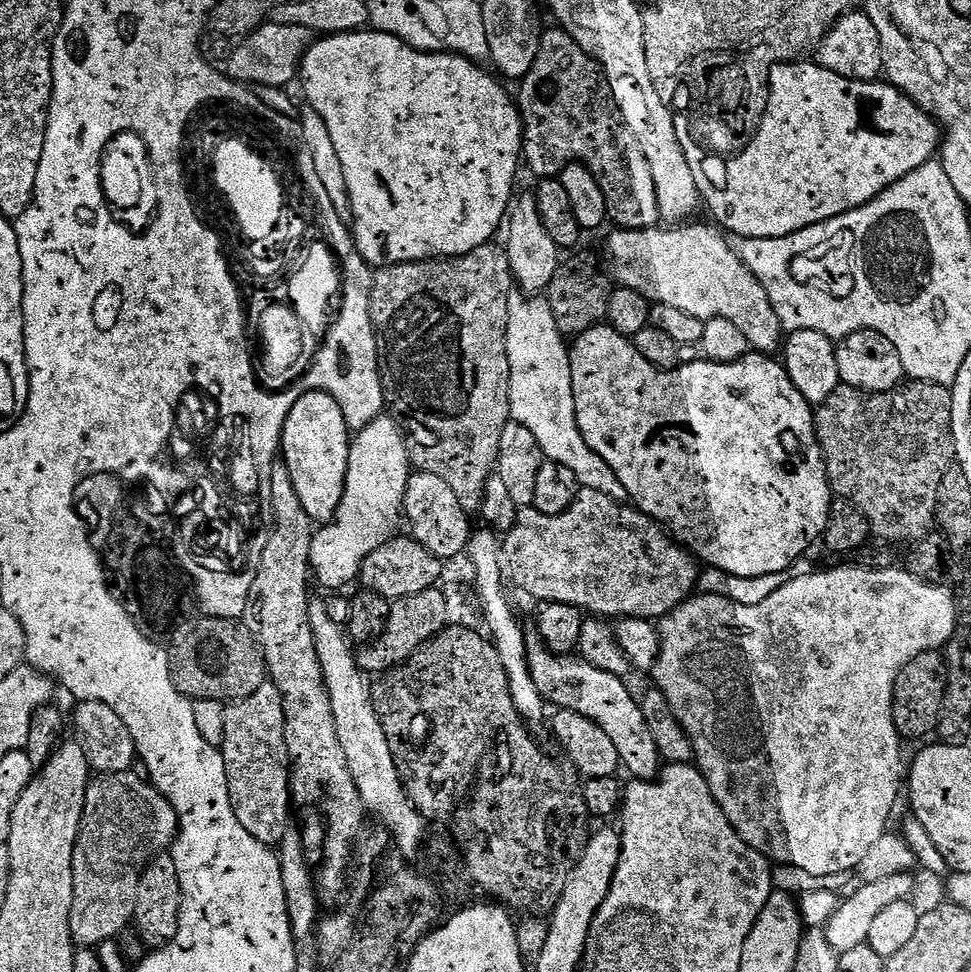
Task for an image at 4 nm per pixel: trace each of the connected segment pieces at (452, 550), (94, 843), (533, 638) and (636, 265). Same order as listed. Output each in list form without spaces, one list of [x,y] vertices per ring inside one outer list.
[[[413,471],[408,478],[406,494],[404,495],[403,519],[408,520],[410,535],[417,540],[430,554],[434,554],[440,561],[453,558],[456,554],[466,551],[468,541],[474,533],[469,513],[465,512],[462,502],[458,502],[458,494],[438,478],[438,474],[426,474]]]
[[[133,770],[97,775],[86,790],[86,806],[80,833],[74,846],[74,906],[72,907],[72,942],[81,949],[95,949],[96,944],[112,940],[136,919],[136,899],[140,873],[153,856],[171,849],[180,827],[176,811],[151,782],[138,778]]]
[[[535,630],[529,631],[527,638],[530,674],[545,701],[552,703],[553,700],[557,709],[577,712],[602,726],[610,742],[614,742],[614,747],[618,749],[623,771],[628,771],[632,780],[655,780],[662,767],[658,746],[654,746],[654,738],[646,727],[646,718],[642,718],[639,699],[635,695],[632,697],[631,690],[623,684],[625,681],[612,673],[603,672],[579,655],[554,655]]]
[[[696,223],[613,231],[613,236],[608,240],[608,260],[612,263],[611,279],[617,285],[647,296],[649,301],[672,304],[674,310],[694,314],[694,318],[699,320],[726,318],[726,322],[732,322],[734,326],[738,326],[738,330],[742,330],[749,349],[765,354],[775,353],[775,348],[777,351],[782,344],[782,329],[766,290],[758,282],[758,278],[754,278],[751,270],[740,261],[735,247],[731,243],[728,245],[723,240],[725,237],[715,227],[707,228],[704,224]]]

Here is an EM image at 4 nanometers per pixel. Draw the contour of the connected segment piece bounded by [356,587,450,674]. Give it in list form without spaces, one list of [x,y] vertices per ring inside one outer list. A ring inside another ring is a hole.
[[[439,587],[422,590],[422,594],[407,596],[392,604],[388,628],[374,641],[365,643],[356,652],[356,661],[366,674],[387,674],[407,664],[424,645],[429,644],[435,636],[449,627],[450,617],[446,610],[446,598]]]

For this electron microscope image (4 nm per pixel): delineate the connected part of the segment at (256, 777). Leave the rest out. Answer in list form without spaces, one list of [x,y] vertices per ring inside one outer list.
[[[271,682],[264,683],[258,690],[255,690],[254,694],[250,694],[249,697],[231,701],[225,707],[225,738],[222,751],[224,761],[226,762],[226,778],[228,779],[228,789],[230,790],[230,806],[234,806],[234,814],[237,816],[238,822],[242,822],[243,828],[253,838],[258,838],[258,842],[269,846],[279,846],[283,841],[283,836],[290,829],[288,811],[293,811],[294,801],[292,799],[292,761],[288,754],[288,747],[286,746],[286,714],[284,713],[284,703],[282,702],[282,694]]]

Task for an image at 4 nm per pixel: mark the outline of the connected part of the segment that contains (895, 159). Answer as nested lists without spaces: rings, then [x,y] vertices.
[[[804,62],[776,64],[770,68],[769,100],[760,128],[745,146],[739,164],[730,166],[723,186],[709,186],[707,175],[696,180],[703,190],[703,203],[706,208],[708,204],[717,220],[715,223],[725,233],[733,232],[736,238],[765,240],[793,236],[795,232],[861,208],[890,185],[906,178],[906,174],[918,170],[918,166],[929,163],[942,143],[940,125],[891,84],[842,78],[821,64],[800,63]]]

